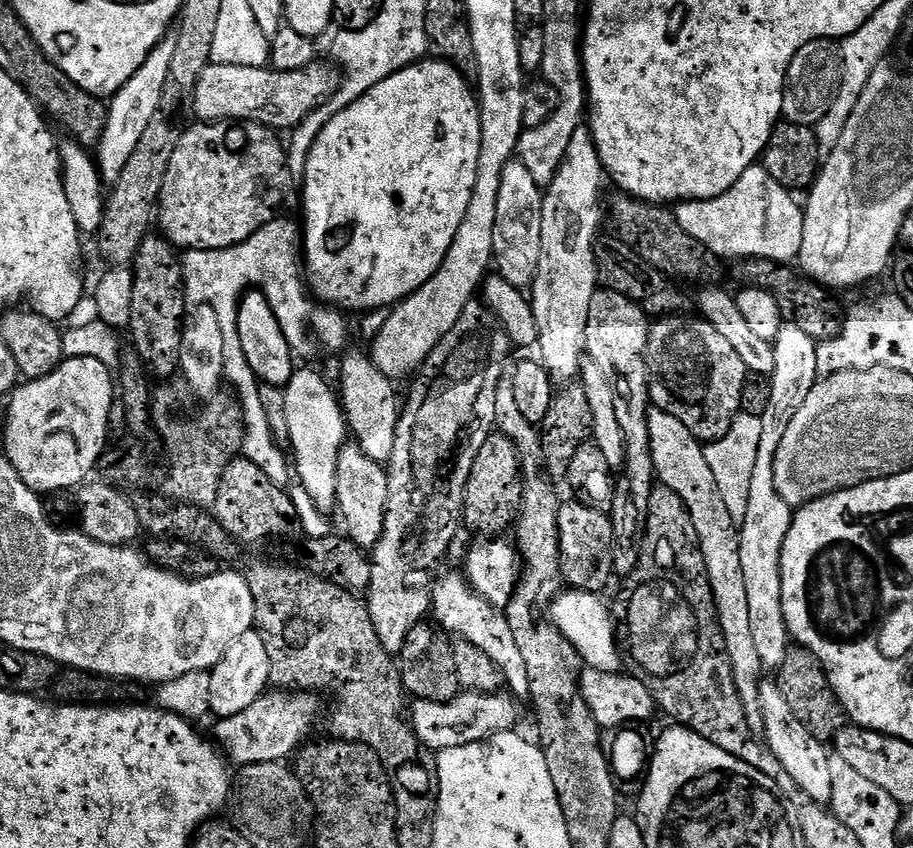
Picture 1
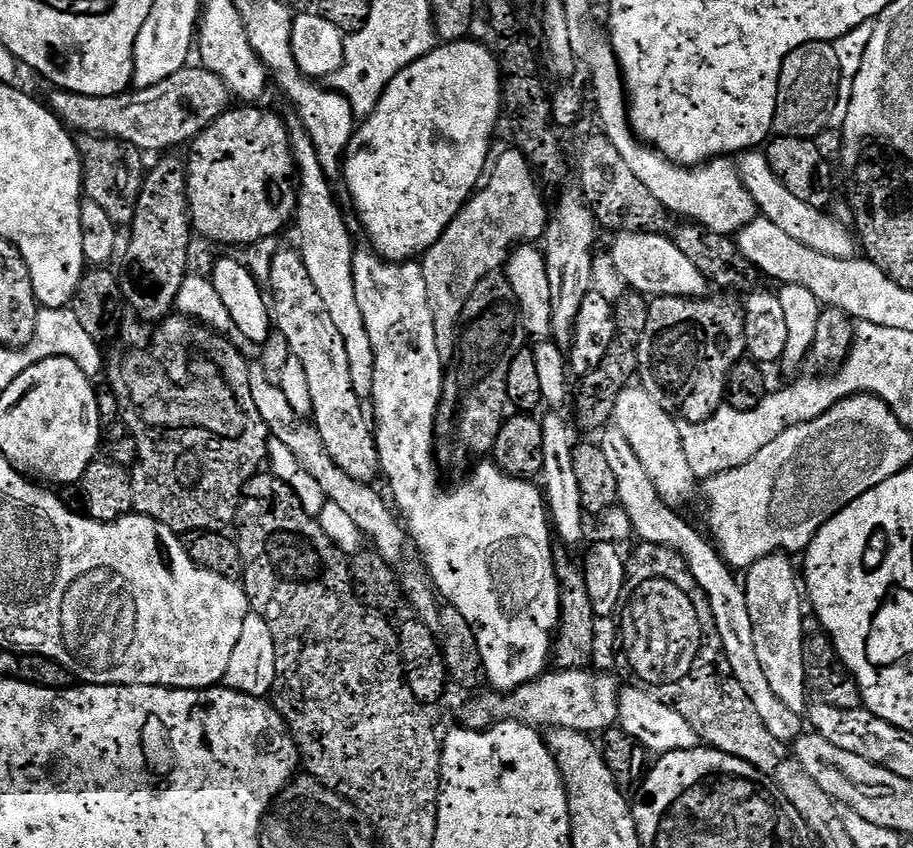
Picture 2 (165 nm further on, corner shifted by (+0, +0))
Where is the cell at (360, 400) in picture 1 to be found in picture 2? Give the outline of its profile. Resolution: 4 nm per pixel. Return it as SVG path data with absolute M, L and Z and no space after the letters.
M292 114L287 117L288 137L292 147L292 161L298 173L298 191L296 194L296 214L294 228L300 235L298 251L302 262L306 262L306 271L310 274L310 282L322 294L322 303L330 313L334 326L338 326L338 334L342 334L342 343L346 346L346 358L350 358L350 382L354 382L354 390L362 398L372 395L374 386L374 348L370 346L370 334L366 331L366 318L362 318L362 310L358 306L358 297L354 294L354 266L352 258L352 232L348 229L348 220L332 193L333 181L322 170L322 162L318 162L318 150L314 150L314 142L310 142L310 134L306 134L300 117Z

